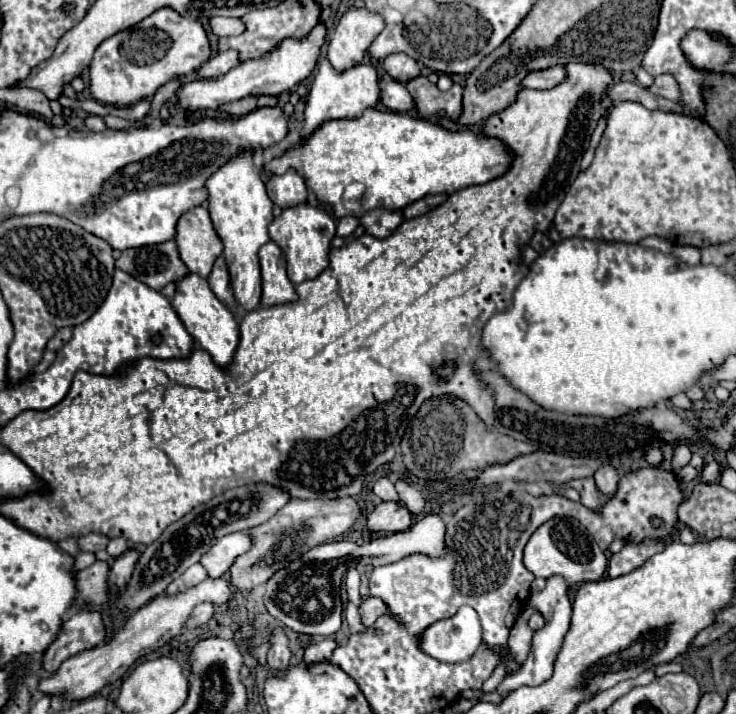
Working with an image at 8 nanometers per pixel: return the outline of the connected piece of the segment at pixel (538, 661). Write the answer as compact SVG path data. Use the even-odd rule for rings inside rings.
M551 576L547 580L545 590L533 592L529 596L529 604L533 604L545 616L545 626L535 632L533 648L531 648L531 654L529 654L527 662L523 662L521 668L515 674L509 674L509 676L503 678L503 682L497 688L499 694L505 696L511 690L521 688L521 686L539 686L539 684L543 684L543 682L547 682L551 678L555 656L559 654L559 648L561 648L561 644L565 640L565 634L567 634L567 628L569 628L569 622L571 622L571 600L569 600L569 596L565 592L567 592L567 582L561 576Z

